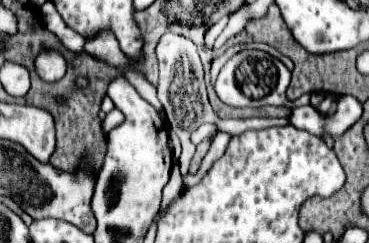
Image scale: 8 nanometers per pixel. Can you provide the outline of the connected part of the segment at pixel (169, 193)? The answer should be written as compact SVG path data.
M174 163L174 167L172 167L172 175L170 175L170 181L168 181L168 185L164 187L164 199L162 199L162 211L168 207L168 203L174 199L174 197L178 197L180 195L180 191L184 189L184 183L182 183L182 175L180 175L180 169L178 169L178 165Z

